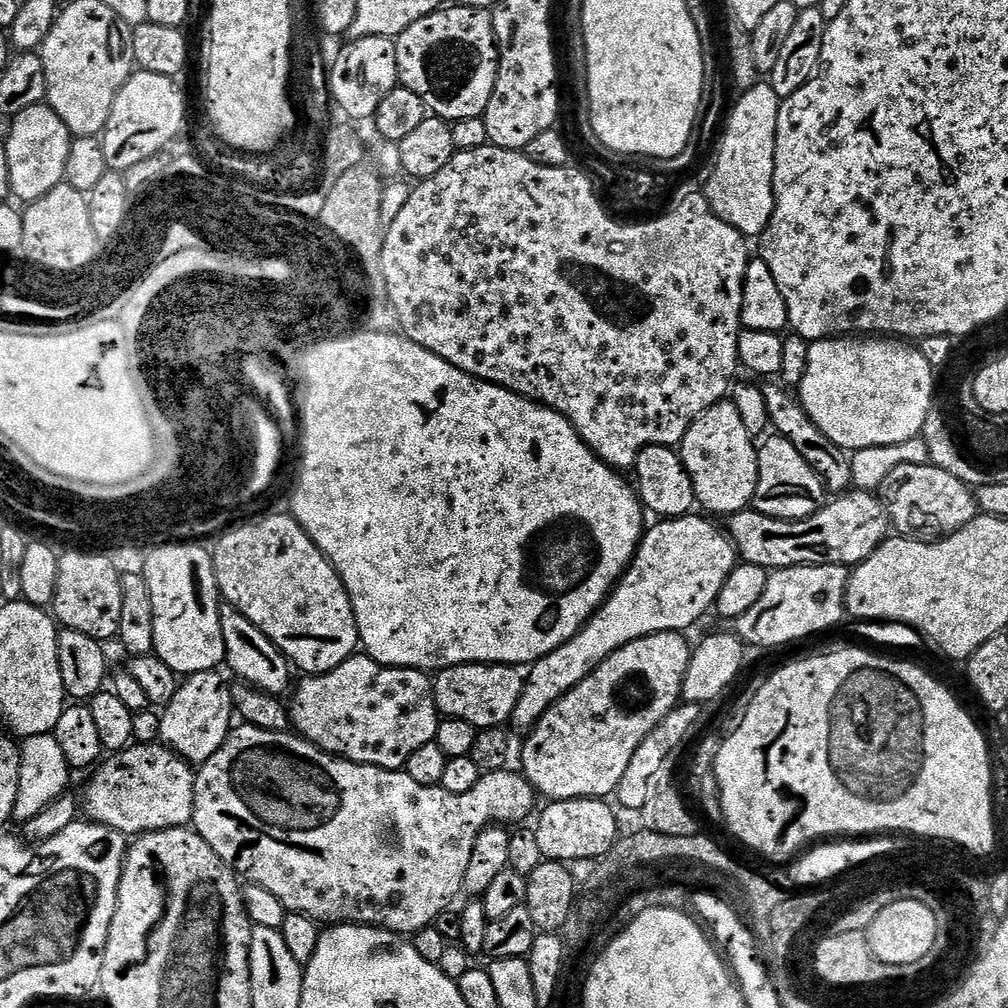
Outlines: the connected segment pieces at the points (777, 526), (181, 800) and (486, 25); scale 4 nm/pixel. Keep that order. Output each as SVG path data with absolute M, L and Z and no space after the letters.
M849 490L829 499L813 516L807 516L805 520L779 520L752 510L747 514L733 514L727 517L726 531L736 546L739 559L745 564L762 566L769 570L797 568L803 564L855 566L870 558L870 554L874 554L874 550L884 543L890 532L890 521L887 508L873 493Z
M156 742L137 743L107 759L91 773L92 781L84 788L82 812L91 823L123 832L128 838L191 825L196 772L188 761Z
M441 7L434 14L407 26L394 43L399 83L414 90L433 117L447 122L483 117L494 94L496 71L500 65L489 9Z

